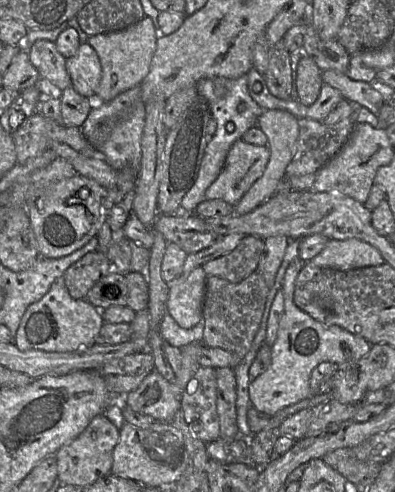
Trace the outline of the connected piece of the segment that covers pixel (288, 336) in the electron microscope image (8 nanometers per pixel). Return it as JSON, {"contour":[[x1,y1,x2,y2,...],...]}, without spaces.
{"contour":[[299,257,288,266,282,289,284,313,280,319,277,339,271,347,271,364,260,376,250,382,251,405,259,412,273,414,312,397,310,379,312,371,321,363,339,366,359,360,369,353,372,344,364,338,337,325,325,325,299,309,294,302,296,279,305,261]]}

